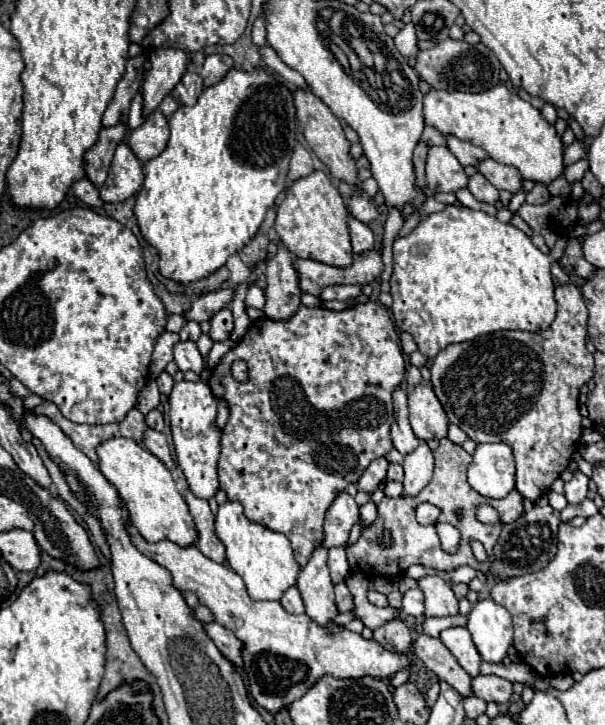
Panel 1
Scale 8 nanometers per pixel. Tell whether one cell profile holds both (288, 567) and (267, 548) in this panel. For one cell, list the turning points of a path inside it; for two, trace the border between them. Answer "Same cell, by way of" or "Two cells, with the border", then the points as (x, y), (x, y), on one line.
Same cell, by way of (288, 566)

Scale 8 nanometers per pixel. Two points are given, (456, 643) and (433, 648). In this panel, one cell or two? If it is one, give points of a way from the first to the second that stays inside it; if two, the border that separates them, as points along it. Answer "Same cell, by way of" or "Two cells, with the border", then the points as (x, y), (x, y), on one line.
Two cells, with the border (438, 638), (454, 655), (460, 666), (472, 677)

